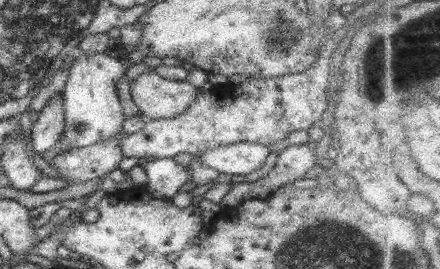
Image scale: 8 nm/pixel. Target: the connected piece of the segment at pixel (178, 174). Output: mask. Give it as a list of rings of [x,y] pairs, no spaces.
[[[172,158],[150,160],[143,166],[147,175],[147,192],[153,198],[168,198],[179,193],[184,183],[194,179],[192,170],[176,163]]]

